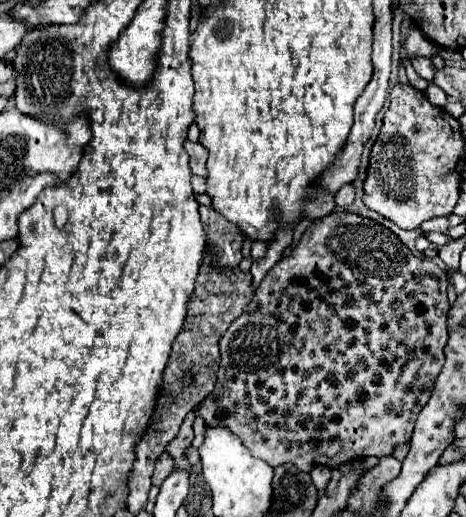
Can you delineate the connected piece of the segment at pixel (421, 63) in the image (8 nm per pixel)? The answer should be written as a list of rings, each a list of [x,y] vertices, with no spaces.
[[[414,57],[414,59],[412,59],[412,67],[414,67],[414,71],[416,71],[422,79],[426,79],[428,83],[434,83],[434,73],[436,73],[436,69],[434,69],[434,65],[432,65],[430,59],[426,59],[426,57]]]

